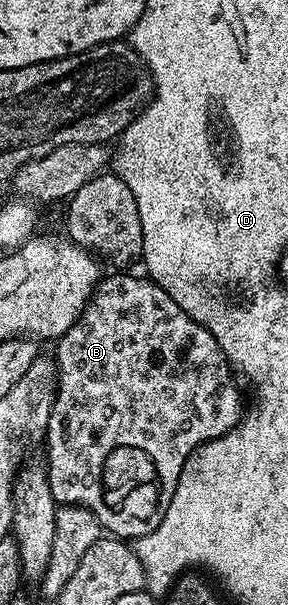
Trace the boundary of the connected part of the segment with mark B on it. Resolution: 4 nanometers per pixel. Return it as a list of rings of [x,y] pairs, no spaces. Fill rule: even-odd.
[[[112,272],[109,276],[101,277],[100,283],[96,285],[96,291],[92,294],[92,298],[86,304],[86,308],[80,313],[80,319],[75,322],[72,327],[67,330],[61,338],[55,339],[54,357],[56,360],[56,399],[54,400],[54,408],[52,409],[52,415],[48,421],[48,428],[46,431],[46,439],[48,438],[48,462],[46,461],[46,469],[48,472],[48,479],[50,480],[50,492],[54,492],[54,500],[60,506],[84,506],[90,512],[94,512],[94,516],[100,521],[101,527],[109,535],[115,536],[121,540],[135,540],[146,536],[150,532],[154,532],[154,528],[158,528],[158,524],[162,520],[162,516],[166,516],[166,508],[170,508],[170,500],[174,496],[174,492],[178,488],[178,480],[180,479],[180,473],[182,468],[186,464],[186,460],[195,452],[198,447],[204,442],[214,440],[218,436],[222,436],[226,432],[230,432],[238,425],[240,419],[243,418],[246,409],[246,398],[240,395],[241,383],[238,381],[237,375],[234,373],[232,365],[226,360],[226,356],[222,352],[222,348],[218,344],[218,340],[214,340],[214,336],[210,336],[210,332],[200,322],[194,321],[183,308],[167,294],[166,291],[158,285],[157,282],[152,281],[147,276],[141,276],[139,278],[136,274],[124,274],[128,272]]]

